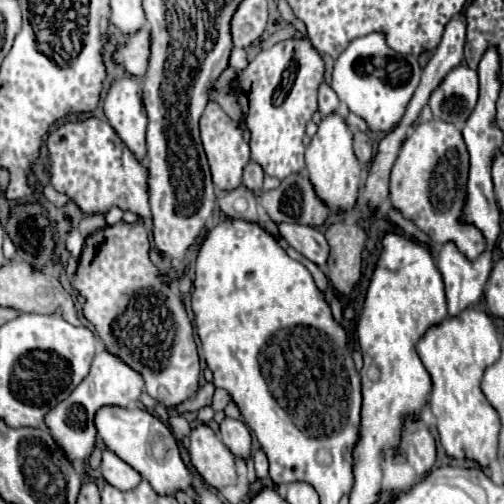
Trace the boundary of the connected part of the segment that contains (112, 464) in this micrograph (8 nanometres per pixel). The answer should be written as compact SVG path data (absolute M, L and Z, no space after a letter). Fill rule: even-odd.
M103 449L103 457L101 457L101 475L105 477L107 483L111 483L113 487L119 487L121 491L133 489L139 485L141 475L129 467L125 461L121 461L113 451Z

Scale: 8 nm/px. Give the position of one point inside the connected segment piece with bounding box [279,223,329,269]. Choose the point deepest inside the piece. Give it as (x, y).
(310, 242)

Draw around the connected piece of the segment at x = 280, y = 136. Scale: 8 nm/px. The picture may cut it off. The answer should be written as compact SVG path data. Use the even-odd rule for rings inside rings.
M307 37L287 39L263 49L237 75L237 103L243 111L243 127L249 131L251 161L259 163L265 175L285 179L293 173L303 173L303 135L305 125L317 111L317 89L323 83L325 63L319 51Z

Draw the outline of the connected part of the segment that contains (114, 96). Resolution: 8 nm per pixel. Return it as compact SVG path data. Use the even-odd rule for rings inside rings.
M121 77L113 81L107 99L105 99L105 115L123 143L131 149L131 153L141 161L147 155L145 145L145 129L147 129L147 113L141 101L141 85L129 77Z

